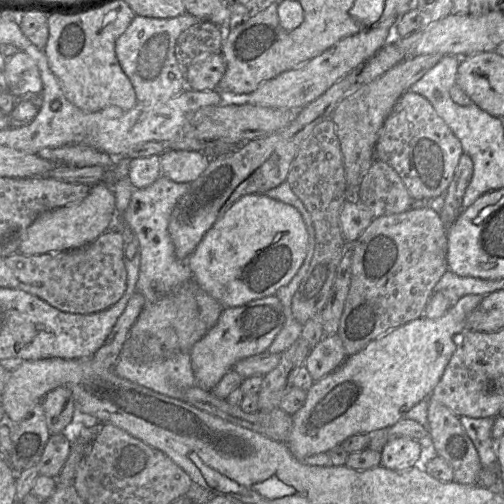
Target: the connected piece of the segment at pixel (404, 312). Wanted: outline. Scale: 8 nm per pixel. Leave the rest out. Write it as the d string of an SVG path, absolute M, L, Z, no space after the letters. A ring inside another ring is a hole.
M430 205L375 217L353 243L351 284L338 329L347 357L358 353L388 330L421 318L435 285L448 270L447 227Z

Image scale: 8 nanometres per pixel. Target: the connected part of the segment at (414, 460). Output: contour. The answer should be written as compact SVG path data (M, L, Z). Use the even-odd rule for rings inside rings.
M402 437L390 440L381 452L381 466L390 470L404 470L419 464L419 441Z

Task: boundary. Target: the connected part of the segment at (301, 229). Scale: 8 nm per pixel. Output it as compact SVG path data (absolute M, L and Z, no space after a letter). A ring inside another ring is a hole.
M249 194L239 198L222 217L217 219L214 225L204 235L193 253L188 257L188 266L192 272L192 279L202 290L216 299L224 308L237 307L253 300L275 295L281 287L289 284L305 260L307 247L308 232L304 220L296 208L263 194Z

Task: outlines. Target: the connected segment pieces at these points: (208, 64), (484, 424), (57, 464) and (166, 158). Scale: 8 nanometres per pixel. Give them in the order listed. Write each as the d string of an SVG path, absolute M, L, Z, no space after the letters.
M221 53L205 56L185 69L186 87L196 91L216 90L225 71Z
M461 416L459 419L477 449L482 468L495 467L495 463L497 462L497 442L492 438L492 428L495 418L471 418Z
M64 433L51 434L38 462L39 474L57 478L70 451L71 442Z
M166 150L160 155L161 174L176 183L191 183L208 167L209 158L196 151Z

